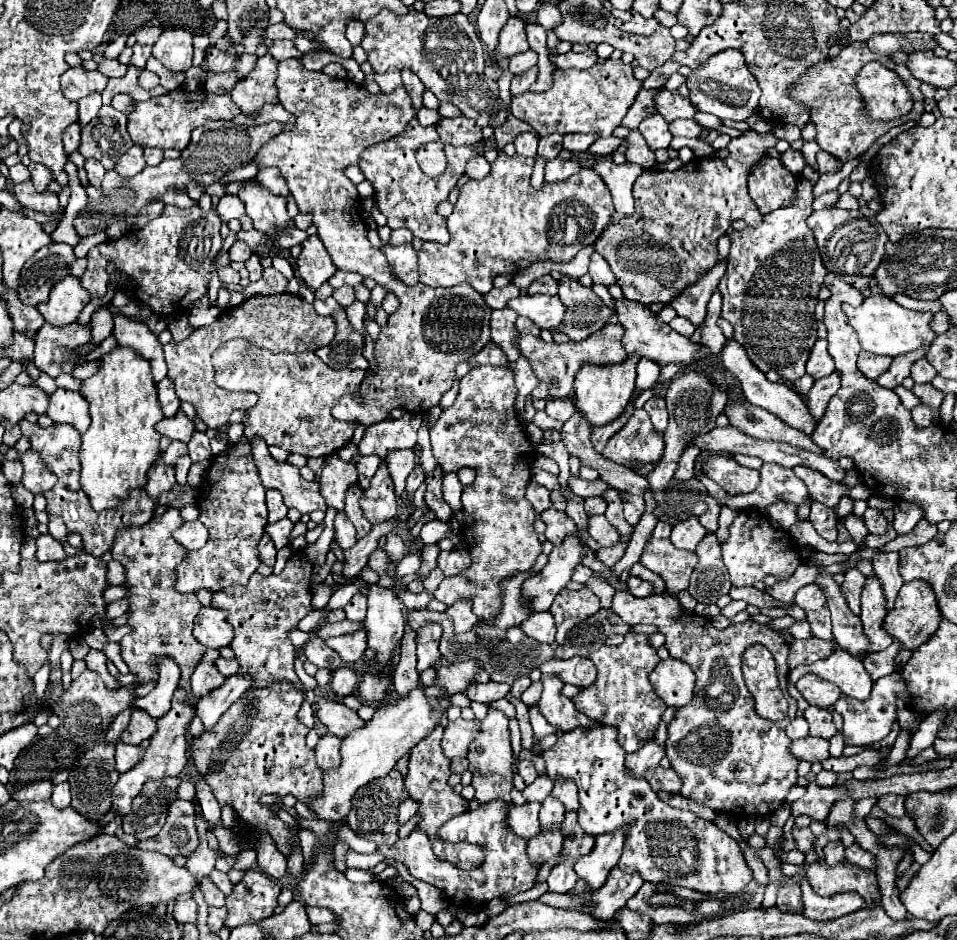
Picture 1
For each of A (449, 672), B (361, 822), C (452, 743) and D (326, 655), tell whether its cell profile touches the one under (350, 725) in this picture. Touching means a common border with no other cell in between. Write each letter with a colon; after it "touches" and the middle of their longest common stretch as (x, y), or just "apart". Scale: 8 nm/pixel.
A: touches (355, 731)
B: apart
C: apart
D: apart

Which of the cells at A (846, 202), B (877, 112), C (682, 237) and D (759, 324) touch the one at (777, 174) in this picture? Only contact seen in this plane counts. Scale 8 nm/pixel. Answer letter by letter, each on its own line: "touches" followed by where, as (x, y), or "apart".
A: apart
B: apart
C: touches (748, 190)
D: touches (790, 204)

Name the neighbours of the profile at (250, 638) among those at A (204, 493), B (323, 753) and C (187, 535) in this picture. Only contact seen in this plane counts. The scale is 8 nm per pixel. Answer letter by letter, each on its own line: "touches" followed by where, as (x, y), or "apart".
A: touches (236, 584)
B: apart
C: apart

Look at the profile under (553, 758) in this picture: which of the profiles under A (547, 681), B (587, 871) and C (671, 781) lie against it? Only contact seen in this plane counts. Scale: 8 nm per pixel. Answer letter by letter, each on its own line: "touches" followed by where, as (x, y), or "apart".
A: touches (580, 726)
B: touches (624, 842)
C: touches (650, 786)

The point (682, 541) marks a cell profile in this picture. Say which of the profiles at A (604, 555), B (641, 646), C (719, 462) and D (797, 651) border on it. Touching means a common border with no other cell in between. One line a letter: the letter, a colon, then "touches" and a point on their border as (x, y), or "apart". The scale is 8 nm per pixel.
A: apart
B: apart
C: apart
D: apart

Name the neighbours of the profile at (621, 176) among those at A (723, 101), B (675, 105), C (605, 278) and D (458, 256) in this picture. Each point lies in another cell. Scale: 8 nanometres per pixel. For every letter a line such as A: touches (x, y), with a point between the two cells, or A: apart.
A: apart
B: apart
C: apart
D: touches (606, 187)

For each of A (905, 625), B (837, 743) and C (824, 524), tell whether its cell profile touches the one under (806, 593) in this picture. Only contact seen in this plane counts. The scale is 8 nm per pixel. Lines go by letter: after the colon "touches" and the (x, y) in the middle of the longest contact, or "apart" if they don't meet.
A: apart
B: apart
C: apart

